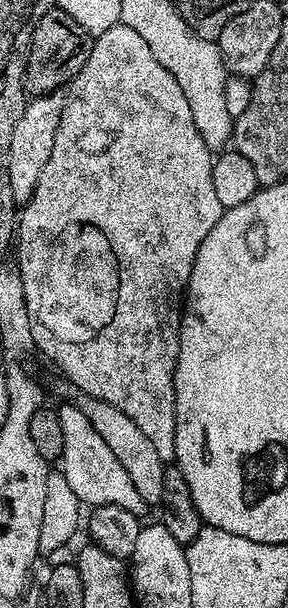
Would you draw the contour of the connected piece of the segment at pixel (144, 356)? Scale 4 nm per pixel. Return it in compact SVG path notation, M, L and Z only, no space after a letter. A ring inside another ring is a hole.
M120 23L109 27L109 31L98 34L89 51L89 59L85 59L85 67L81 67L81 71L74 77L66 90L61 111L61 123L57 123L57 139L53 139L53 151L49 155L49 163L45 163L45 171L41 171L41 179L37 179L37 187L33 191L33 195L27 200L27 204L22 206L21 212L18 214L17 253L19 249L19 261L17 260L17 268L25 291L25 307L29 311L29 327L33 331L35 349L38 352L43 352L76 385L74 388L78 392L101 399L105 403L117 407L117 411L125 411L125 415L129 415L129 419L133 419L133 423L137 423L137 427L141 427L141 432L147 436L149 443L153 443L153 448L156 449L157 455L164 463L174 462L175 459L175 436L177 435L175 368L179 354L181 306L185 300L189 275L193 271L193 259L197 259L197 247L201 247L201 243L205 243L205 235L209 235L209 231L213 231L213 227L217 227L217 219L221 219L223 210L213 187L213 151L205 143L205 139L201 139L201 131L197 131L197 123L193 123L193 111L189 111L189 103L186 101L185 95L181 95L181 87L177 87L177 79L173 79L173 75L165 67L161 67L161 63L157 63L157 59L153 59L153 51L149 51L149 43L145 43L145 39L141 39L141 35L137 35L137 31L133 31L133 27Z

